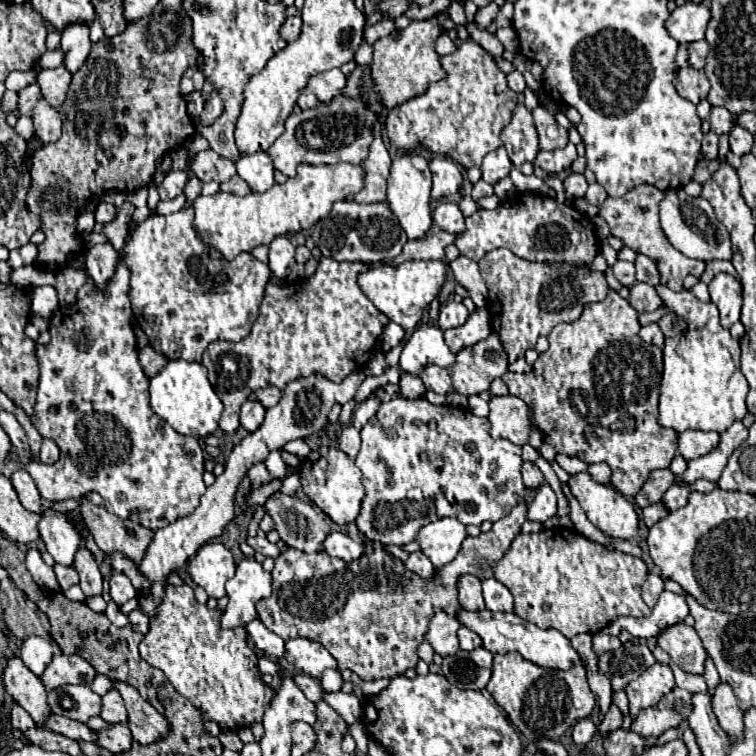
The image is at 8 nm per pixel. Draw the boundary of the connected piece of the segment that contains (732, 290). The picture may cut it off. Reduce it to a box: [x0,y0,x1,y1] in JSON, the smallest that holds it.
[708,273,742,329]

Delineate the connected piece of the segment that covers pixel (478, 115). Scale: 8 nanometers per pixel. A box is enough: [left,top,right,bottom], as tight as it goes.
[384,39,518,169]

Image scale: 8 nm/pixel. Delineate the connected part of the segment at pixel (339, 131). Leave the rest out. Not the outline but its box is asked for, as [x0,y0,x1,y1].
[268,95,378,177]

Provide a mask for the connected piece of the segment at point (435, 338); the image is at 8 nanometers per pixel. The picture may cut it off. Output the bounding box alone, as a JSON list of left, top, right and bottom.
[400,325,456,375]

